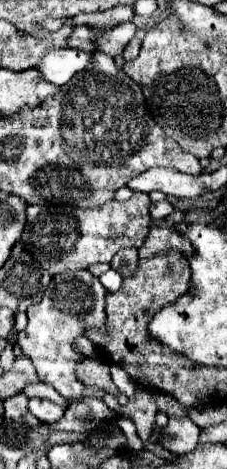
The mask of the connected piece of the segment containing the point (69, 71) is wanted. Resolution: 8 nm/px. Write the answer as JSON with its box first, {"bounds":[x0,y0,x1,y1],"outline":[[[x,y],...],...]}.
{"bounds":[37,47,93,85],"outline":[[[65,47],[59,51],[49,51],[43,57],[43,61],[37,65],[37,69],[41,71],[41,77],[45,77],[49,83],[65,85],[75,73],[85,71],[91,59],[93,59],[93,53]]]}

